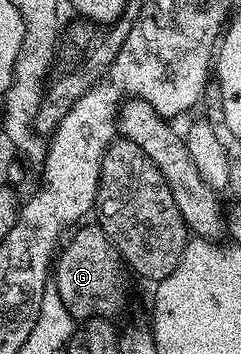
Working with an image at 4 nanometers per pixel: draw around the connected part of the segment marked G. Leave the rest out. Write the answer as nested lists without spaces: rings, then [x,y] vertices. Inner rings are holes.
[[[82,224],[76,230],[78,233],[70,239],[69,246],[65,250],[64,248],[60,250],[51,277],[55,282],[55,289],[57,285],[58,299],[65,304],[65,309],[71,316],[81,317],[80,319],[90,317],[113,319],[125,301],[125,289],[121,286],[123,258],[117,252],[116,245],[109,240],[109,236],[101,230],[100,224],[92,224]]]

